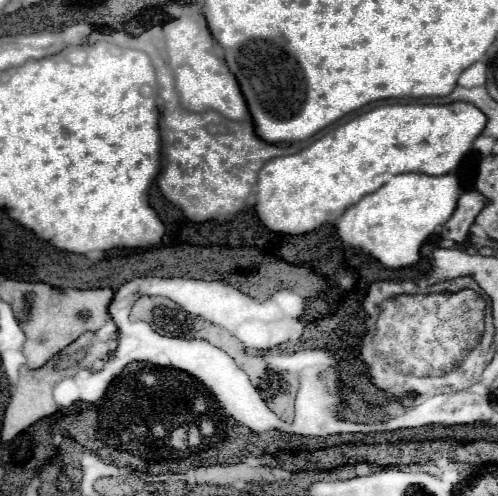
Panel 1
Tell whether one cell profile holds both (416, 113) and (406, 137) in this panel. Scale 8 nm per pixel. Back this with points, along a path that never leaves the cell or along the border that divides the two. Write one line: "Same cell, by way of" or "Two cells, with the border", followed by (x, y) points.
Same cell, by way of (423, 116), (409, 133), (404, 136)

